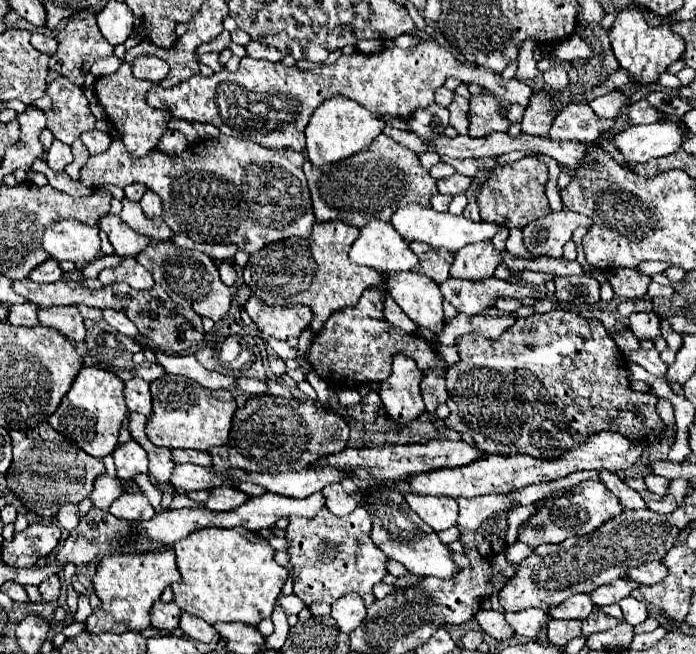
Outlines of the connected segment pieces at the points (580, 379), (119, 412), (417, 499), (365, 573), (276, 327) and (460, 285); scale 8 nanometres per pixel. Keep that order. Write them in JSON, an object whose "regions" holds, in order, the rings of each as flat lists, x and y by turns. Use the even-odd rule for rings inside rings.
{"regions":[[[566,309,544,315,534,313,526,319,516,319,498,341,468,333,458,339,458,345,460,361,452,365,446,375,446,405,450,407,450,415,444,423,448,429,470,435,488,455,526,453,534,459,558,459,572,447,584,443,594,431,664,435,664,421,656,415,658,397,654,393,632,391,628,381,628,361,598,319,588,319],[632,407,640,407,644,421,636,417]],[[82,367,80,375,74,379,74,385,62,399,56,413,50,415,48,423,68,441,78,445,82,451,86,451,96,459,102,459,116,449,118,431,128,411,122,389,124,389,122,379,116,377,112,371,100,367]],[[408,493,406,503,434,531,442,531,456,525,458,503,450,497,428,497,428,495]],[[368,505,356,507,346,517,336,517,330,511,320,511,310,519,290,517,286,529,286,553,294,569,294,595,310,607,312,603,332,605,346,593,358,593,370,607,376,601,372,587,386,577,386,565,390,561,388,555,372,543,370,531,372,519]],[[250,295,248,303,244,305,244,311,250,315,250,319,260,327,262,333,268,333,274,339,286,341,288,337,298,337,306,327,310,327,312,321,312,309,304,305,292,305,292,307,276,307,266,305,258,295]],[[446,279,440,285,440,291,444,293,446,301,450,301,458,313,464,315,480,315,484,311,490,311,496,305,498,297,534,297,540,299,542,295,536,293,530,285,522,281,502,281,502,279,484,279,484,281,460,281,460,279]]]}

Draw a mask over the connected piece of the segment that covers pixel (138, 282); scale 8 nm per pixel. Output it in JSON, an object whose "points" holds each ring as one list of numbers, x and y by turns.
{"points":[[132,255,130,257,124,257,124,261,118,267,100,271,98,279,102,281,102,285,128,283,132,289,138,289,138,291,150,289,154,285,152,275,148,275,148,271]]}

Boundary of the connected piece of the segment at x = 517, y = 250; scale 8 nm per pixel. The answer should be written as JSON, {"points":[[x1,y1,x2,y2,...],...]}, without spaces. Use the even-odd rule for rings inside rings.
{"points":[[510,231,510,237,506,239,506,249,508,249,508,253,512,253,512,257,532,259,532,255,528,255,528,251,524,251,522,233,520,231]]}

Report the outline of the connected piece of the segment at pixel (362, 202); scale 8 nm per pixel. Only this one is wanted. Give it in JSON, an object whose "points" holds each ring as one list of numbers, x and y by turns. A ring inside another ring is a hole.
{"points":[[384,133,378,135,370,149,360,151,344,161,322,167,304,161,304,175,312,193,312,209,316,221,342,219,356,227,360,227,362,223,370,223,370,219,390,223,392,213,398,207,410,203,430,207,432,195,438,193,436,179,420,165,418,155,410,149,400,147,394,139,390,139]]}

